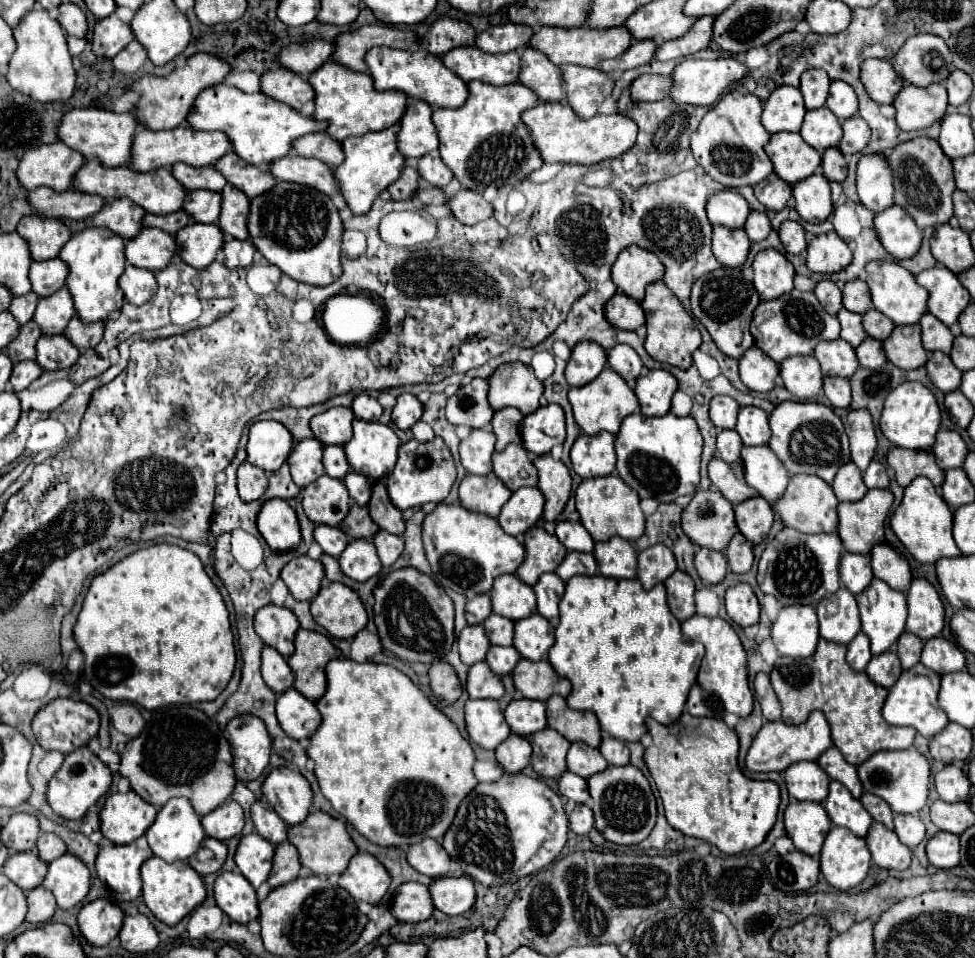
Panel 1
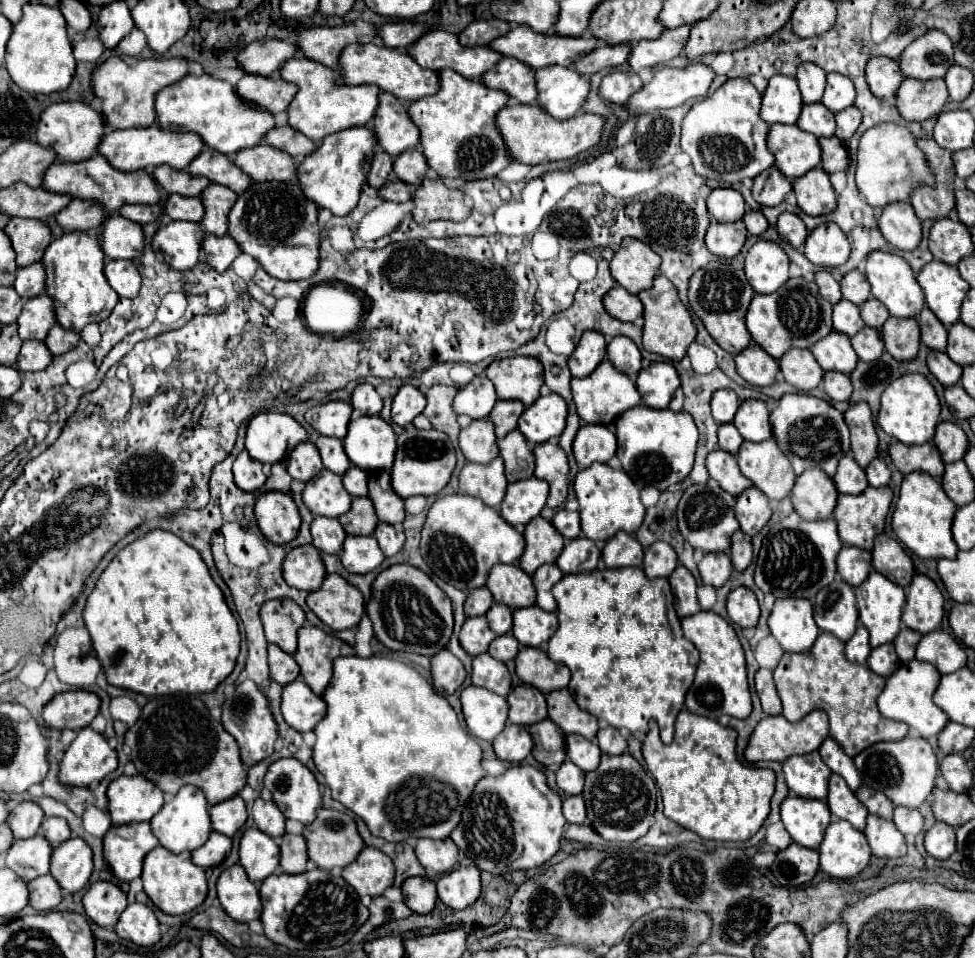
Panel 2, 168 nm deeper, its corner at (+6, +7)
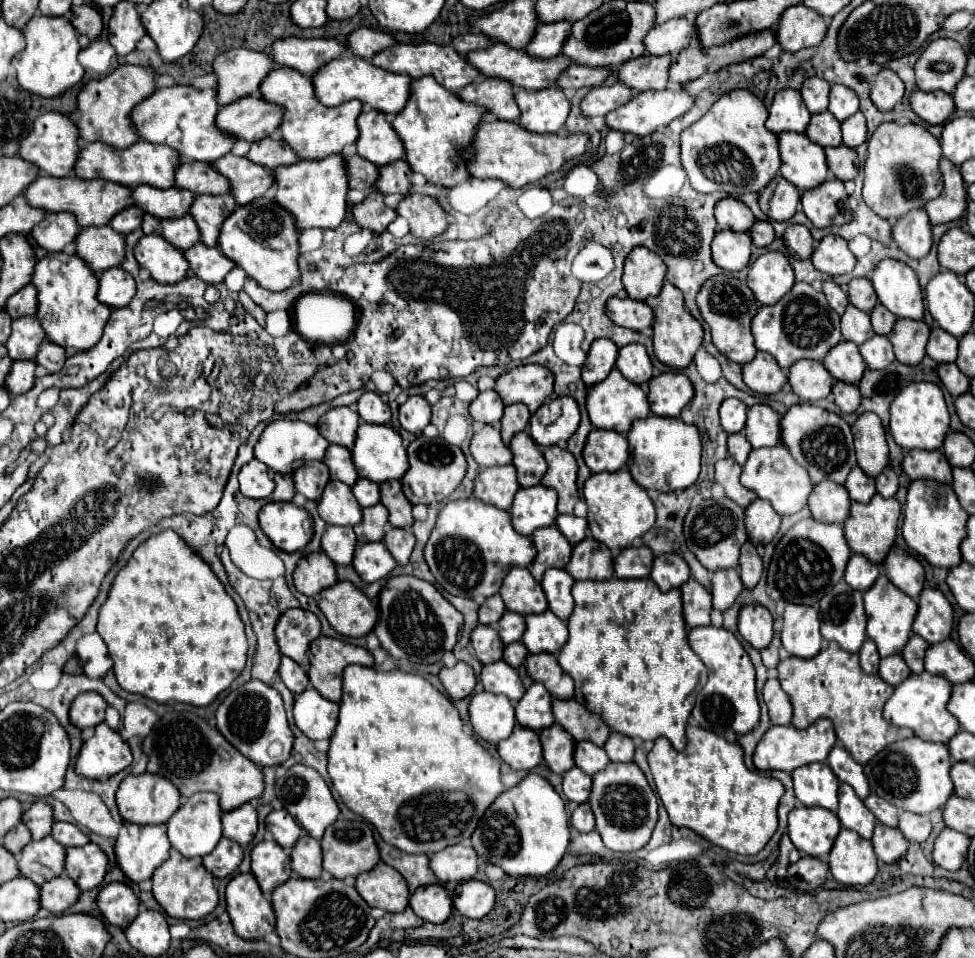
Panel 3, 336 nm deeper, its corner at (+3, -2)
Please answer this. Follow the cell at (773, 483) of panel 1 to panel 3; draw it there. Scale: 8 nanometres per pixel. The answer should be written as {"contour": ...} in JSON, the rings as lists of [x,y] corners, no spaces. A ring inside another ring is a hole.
{"contour":[[[782,443],[776,447],[770,447],[770,449],[752,449],[750,451],[748,461],[742,467],[742,485],[752,489],[760,499],[770,501],[778,515],[798,513],[806,505],[806,499],[812,491],[812,483],[810,483],[806,469],[800,467],[792,459],[790,451]]]}

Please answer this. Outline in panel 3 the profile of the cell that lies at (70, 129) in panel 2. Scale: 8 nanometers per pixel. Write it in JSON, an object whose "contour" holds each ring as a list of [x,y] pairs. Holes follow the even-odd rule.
{"contour":[[[44,113],[34,121],[34,127],[30,131],[30,135],[22,141],[20,145],[20,157],[38,165],[42,169],[42,173],[52,175],[52,177],[68,177],[74,175],[74,167],[76,167],[76,157],[80,153],[80,145],[78,145],[78,133],[76,133],[76,123],[72,119],[68,119],[62,113]]]}

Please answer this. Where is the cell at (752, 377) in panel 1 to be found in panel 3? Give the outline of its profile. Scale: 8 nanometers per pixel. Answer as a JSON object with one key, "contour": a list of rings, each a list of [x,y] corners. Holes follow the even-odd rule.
{"contour":[[[758,353],[754,361],[742,365],[742,375],[744,383],[760,395],[774,395],[786,383],[786,375],[768,353]]]}

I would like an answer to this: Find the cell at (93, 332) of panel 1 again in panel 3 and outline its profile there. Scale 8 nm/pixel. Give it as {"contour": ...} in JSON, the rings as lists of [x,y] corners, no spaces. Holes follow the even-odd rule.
{"contour":[[[44,341],[34,361],[42,365],[48,373],[58,373],[66,361],[66,349],[60,349],[60,345],[52,345],[50,341]]]}

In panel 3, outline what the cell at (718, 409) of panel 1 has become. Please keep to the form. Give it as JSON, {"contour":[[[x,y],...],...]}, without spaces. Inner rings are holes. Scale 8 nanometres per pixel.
{"contour":[[[726,399],[720,405],[720,423],[726,433],[740,433],[746,425],[748,407],[740,399]]]}

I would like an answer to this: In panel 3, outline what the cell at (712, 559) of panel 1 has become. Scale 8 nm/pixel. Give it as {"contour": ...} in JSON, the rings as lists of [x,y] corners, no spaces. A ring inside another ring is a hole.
{"contour":[[[736,569],[716,571],[712,577],[712,605],[722,611],[728,609],[734,603],[734,599],[740,595],[742,589],[744,585]]]}

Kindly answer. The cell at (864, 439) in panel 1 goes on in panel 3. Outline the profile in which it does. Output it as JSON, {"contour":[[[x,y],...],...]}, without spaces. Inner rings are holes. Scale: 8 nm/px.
{"contour":[[[876,413],[860,415],[852,425],[852,433],[858,467],[868,477],[876,477],[888,465],[888,445],[880,417]]]}

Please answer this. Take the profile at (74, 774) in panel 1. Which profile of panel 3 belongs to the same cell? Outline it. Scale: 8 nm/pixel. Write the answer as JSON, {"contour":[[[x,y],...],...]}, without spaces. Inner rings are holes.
{"contour":[[[106,723],[96,727],[96,733],[82,745],[76,773],[86,779],[108,779],[132,763],[132,753],[126,741]]]}

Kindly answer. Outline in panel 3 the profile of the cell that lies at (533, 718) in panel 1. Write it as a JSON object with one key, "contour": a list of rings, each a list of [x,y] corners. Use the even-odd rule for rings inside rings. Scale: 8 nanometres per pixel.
{"contour":[[[534,683],[516,705],[518,725],[534,731],[550,727],[554,723],[550,703],[552,703],[552,697],[546,691],[546,687],[542,683]]]}

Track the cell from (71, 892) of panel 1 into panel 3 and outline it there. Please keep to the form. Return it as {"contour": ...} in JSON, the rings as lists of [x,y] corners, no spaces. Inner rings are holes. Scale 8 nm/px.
{"contour":[[[88,843],[84,847],[66,849],[66,875],[80,887],[80,891],[90,891],[98,887],[106,875],[108,857],[100,851],[98,845]]]}

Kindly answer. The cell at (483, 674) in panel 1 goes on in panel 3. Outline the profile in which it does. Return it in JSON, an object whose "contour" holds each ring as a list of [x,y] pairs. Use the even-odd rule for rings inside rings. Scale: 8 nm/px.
{"contour":[[[504,661],[484,665],[484,669],[482,669],[482,685],[484,685],[484,691],[506,695],[512,703],[514,701],[518,703],[520,697],[524,695],[524,685],[522,685],[516,669],[512,669]]]}

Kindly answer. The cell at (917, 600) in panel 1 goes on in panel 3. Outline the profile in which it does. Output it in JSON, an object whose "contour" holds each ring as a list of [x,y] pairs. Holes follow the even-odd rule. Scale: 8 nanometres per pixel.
{"contour":[[[924,587],[918,597],[918,613],[912,623],[912,631],[928,643],[944,641],[952,631],[952,605],[950,601],[932,587]]]}

